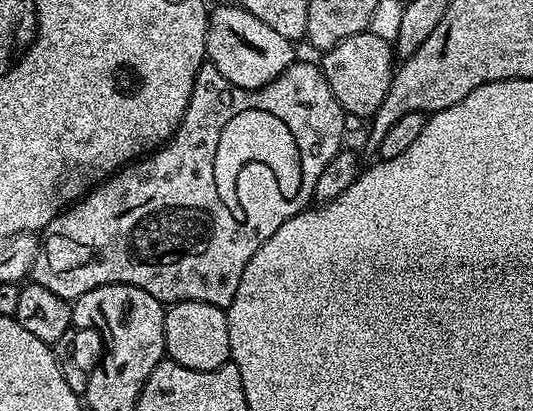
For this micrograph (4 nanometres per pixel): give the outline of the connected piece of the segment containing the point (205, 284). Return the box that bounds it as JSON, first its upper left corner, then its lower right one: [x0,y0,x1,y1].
[31,62,347,308]

